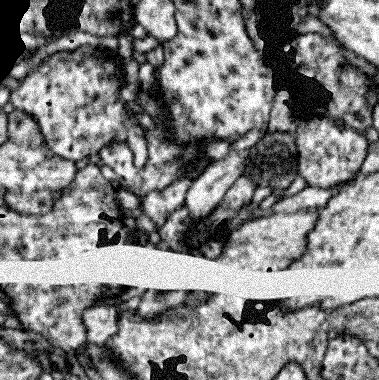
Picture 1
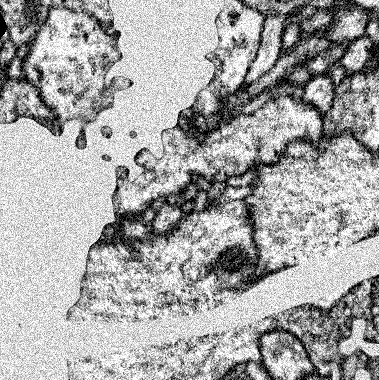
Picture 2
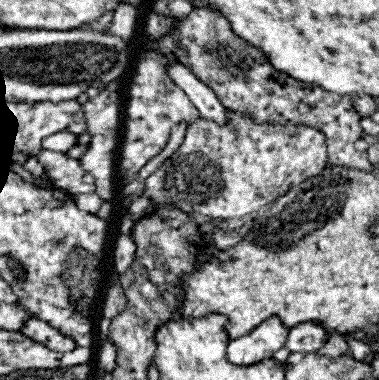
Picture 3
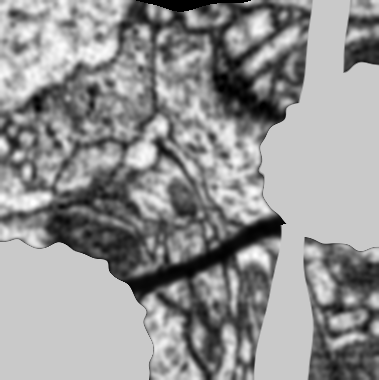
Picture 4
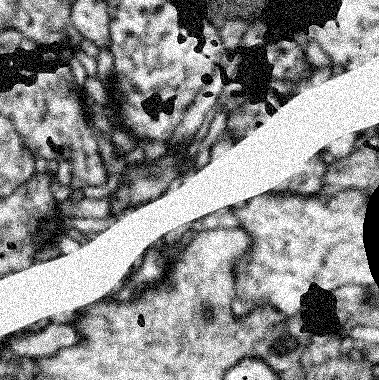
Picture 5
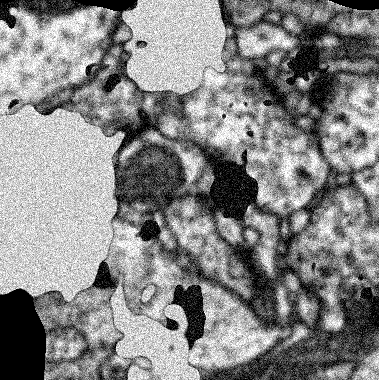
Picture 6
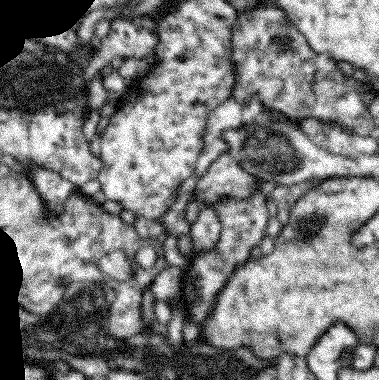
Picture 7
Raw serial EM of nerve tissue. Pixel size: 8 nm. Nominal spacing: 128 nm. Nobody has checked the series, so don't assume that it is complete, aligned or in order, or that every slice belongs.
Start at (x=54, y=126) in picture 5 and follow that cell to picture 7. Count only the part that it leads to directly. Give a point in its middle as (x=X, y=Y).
(x=56, y=138)

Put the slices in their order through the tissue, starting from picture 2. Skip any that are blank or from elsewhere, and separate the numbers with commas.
2, 5, 1, 6, 7, 4, 3

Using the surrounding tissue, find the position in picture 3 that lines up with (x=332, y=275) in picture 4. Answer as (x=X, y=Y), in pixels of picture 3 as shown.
(x=77, y=298)

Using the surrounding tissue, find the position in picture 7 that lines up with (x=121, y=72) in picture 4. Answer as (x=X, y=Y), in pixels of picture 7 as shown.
(x=272, y=57)

